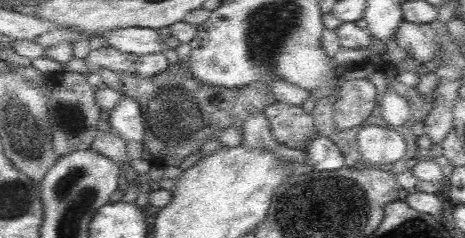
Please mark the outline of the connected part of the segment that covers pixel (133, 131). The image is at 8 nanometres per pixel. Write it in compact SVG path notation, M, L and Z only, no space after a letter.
M121 97L110 110L111 131L127 141L141 141L145 133L145 114L141 104L129 97Z

